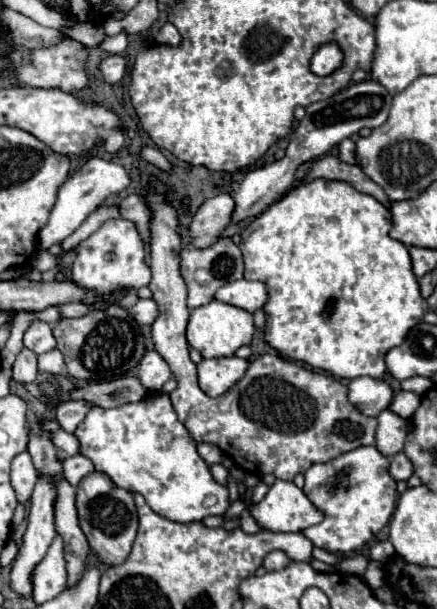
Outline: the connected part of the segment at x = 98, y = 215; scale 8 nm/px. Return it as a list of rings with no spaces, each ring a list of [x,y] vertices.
[[[103,206],[103,208],[99,208],[99,210],[95,210],[65,242],[63,242],[63,246],[65,246],[65,252],[67,250],[73,250],[81,240],[85,240],[85,238],[89,238],[105,220],[109,220],[109,218],[115,218],[115,216],[119,216],[119,210],[117,208],[113,208],[113,206]]]

